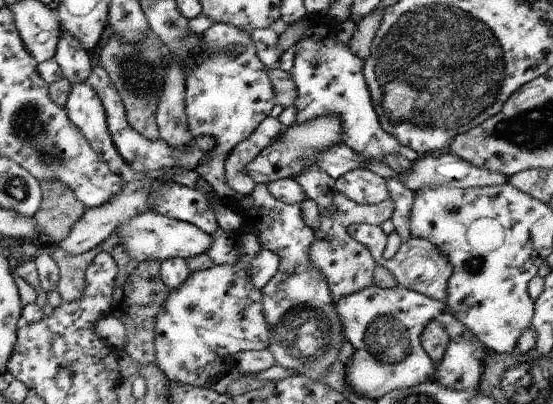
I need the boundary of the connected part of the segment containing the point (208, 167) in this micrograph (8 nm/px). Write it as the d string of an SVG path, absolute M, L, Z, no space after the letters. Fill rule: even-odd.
M228 23L214 24L203 34L202 47L204 52L196 62L188 59L188 74L185 76L185 111L190 132L194 137L200 134L208 134L215 140L214 148L204 156L204 160L196 166L196 172L212 188L216 196L220 198L236 199L237 190L230 188L225 175L225 160L237 144L246 140L258 125L269 116L272 108L276 106L275 90L272 87L269 68L260 60L252 37L242 29ZM238 45L241 50L238 54L228 53L230 46Z

